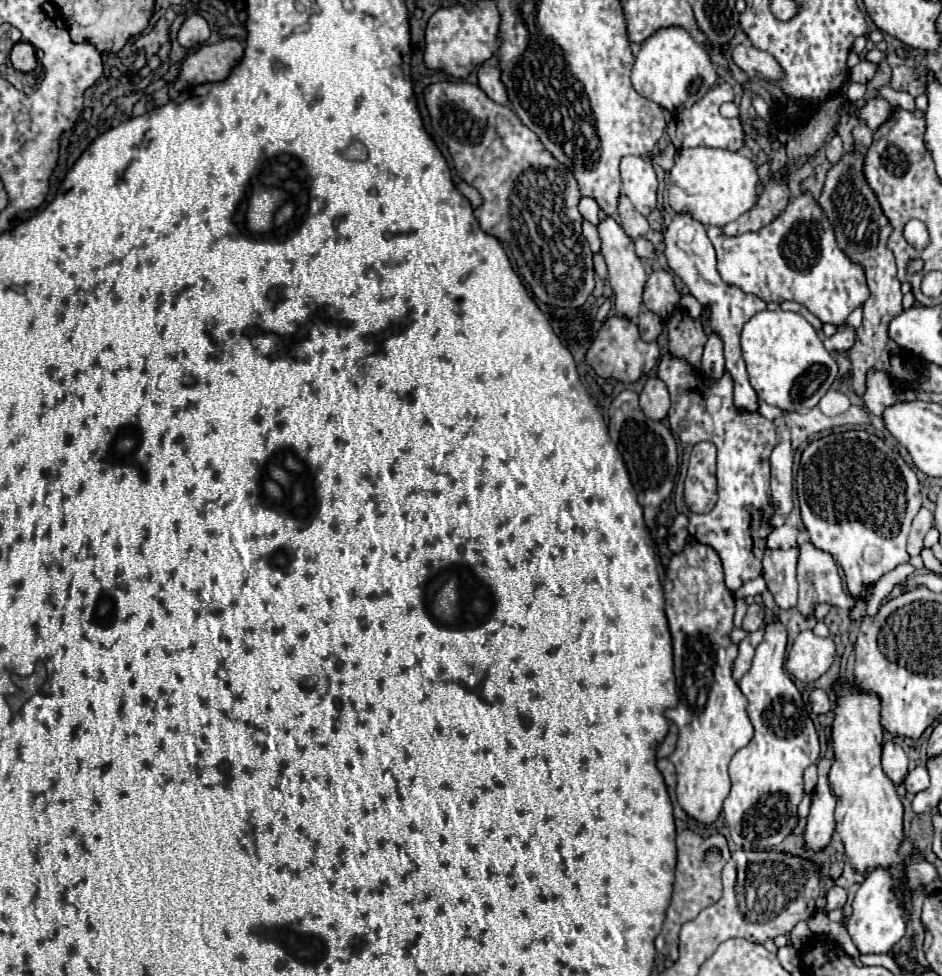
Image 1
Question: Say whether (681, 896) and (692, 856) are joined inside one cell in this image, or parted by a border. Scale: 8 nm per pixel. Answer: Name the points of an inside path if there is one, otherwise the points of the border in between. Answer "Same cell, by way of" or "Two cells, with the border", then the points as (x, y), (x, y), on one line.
Same cell, by way of (699, 885)

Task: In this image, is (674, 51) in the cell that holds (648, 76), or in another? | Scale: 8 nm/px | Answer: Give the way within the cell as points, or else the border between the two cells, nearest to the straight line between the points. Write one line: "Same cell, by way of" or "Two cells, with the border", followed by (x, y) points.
Same cell, by way of (671, 62)

